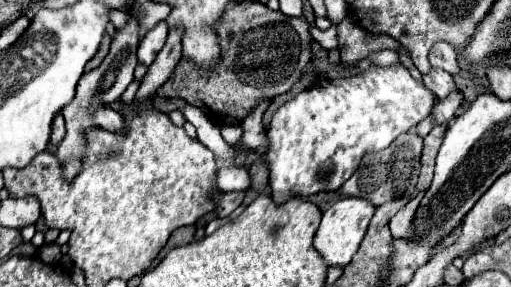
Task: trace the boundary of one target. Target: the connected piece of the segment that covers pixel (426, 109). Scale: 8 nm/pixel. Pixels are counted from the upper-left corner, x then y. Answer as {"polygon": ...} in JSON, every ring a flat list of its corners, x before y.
{"polygon":[[372,65,368,71,346,77,324,81,322,85,312,85,300,91,294,99,286,101,278,107,270,121,270,129,266,131,268,149,266,149,266,165,270,171,270,189,272,199,276,203,286,203,292,197,308,197,320,191,338,191,344,181,358,169,362,157,366,153,378,153,386,149,398,135,406,133,422,119,430,115,434,107,434,93,416,81,404,65,378,67]]}

